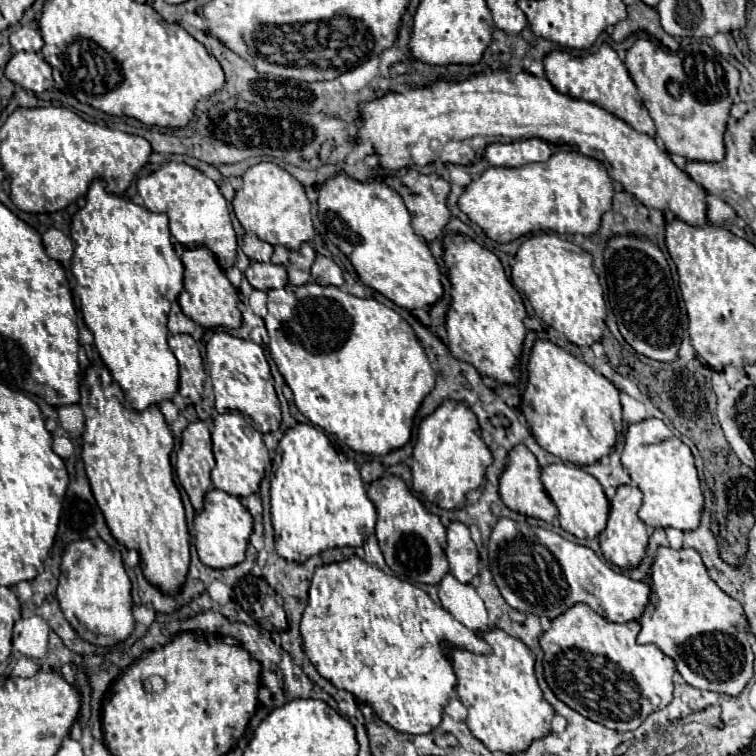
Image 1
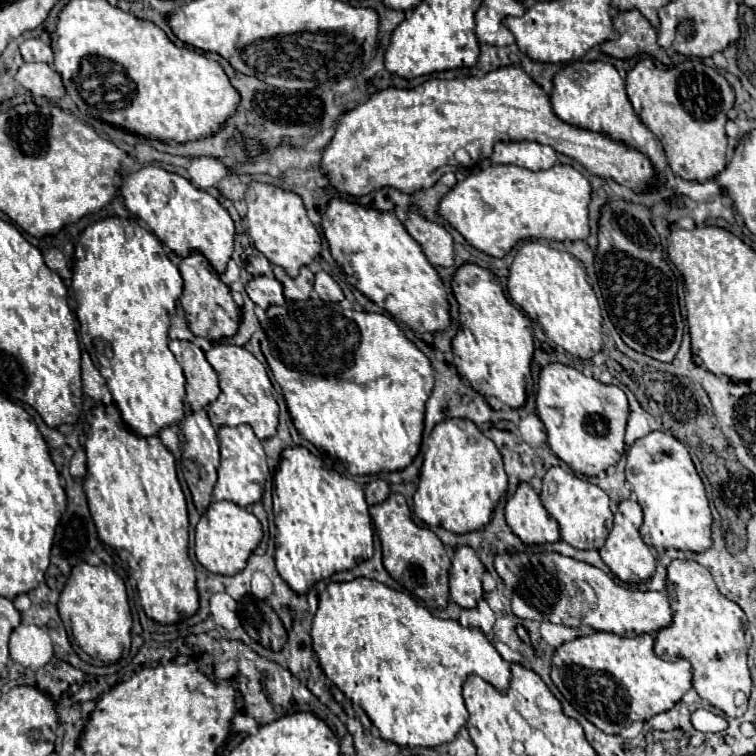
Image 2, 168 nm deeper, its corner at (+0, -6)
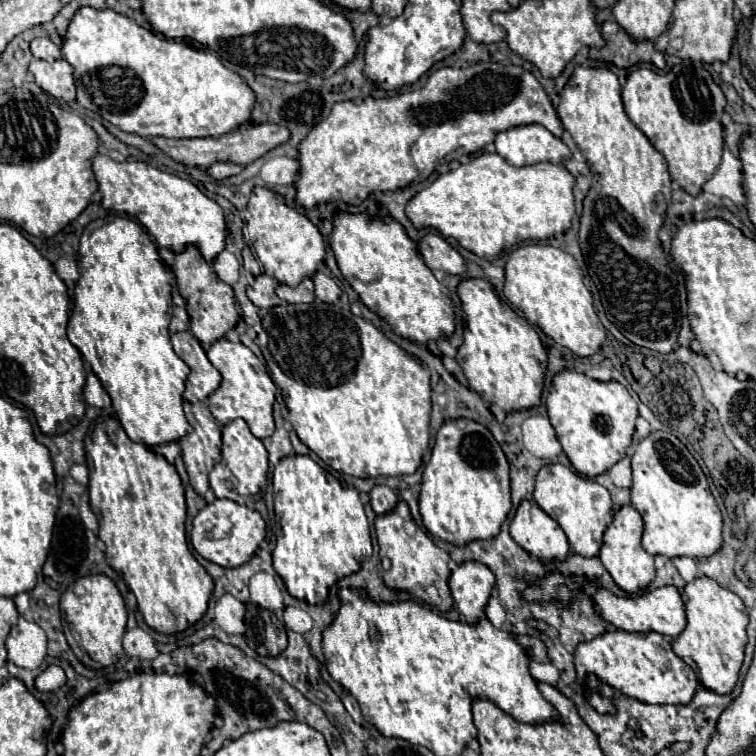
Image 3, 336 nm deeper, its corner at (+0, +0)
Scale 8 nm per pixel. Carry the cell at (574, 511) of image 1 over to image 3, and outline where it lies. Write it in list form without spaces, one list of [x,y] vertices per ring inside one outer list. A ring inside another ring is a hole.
[[[546,464],[536,476],[534,502],[562,526],[572,552],[580,556],[598,556],[604,530],[614,516],[612,498],[604,486],[572,472],[564,464]]]

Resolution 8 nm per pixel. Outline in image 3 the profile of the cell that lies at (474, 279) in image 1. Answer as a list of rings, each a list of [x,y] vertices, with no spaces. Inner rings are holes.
[[[466,278],[458,284],[458,296],[462,300],[462,310],[466,318],[464,328],[464,342],[458,348],[456,360],[474,392],[480,394],[482,400],[490,404],[498,404],[504,412],[516,412],[526,410],[540,404],[540,394],[544,386],[544,370],[546,370],[546,350],[540,342],[538,332],[532,328],[532,324],[518,316],[494,290],[494,286],[488,280],[482,278]]]

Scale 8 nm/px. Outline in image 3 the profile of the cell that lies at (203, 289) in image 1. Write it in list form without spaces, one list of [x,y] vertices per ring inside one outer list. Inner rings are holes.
[[[186,246],[184,252],[176,254],[176,262],[172,266],[172,272],[176,276],[178,290],[182,298],[186,300],[186,310],[190,316],[190,330],[202,344],[212,344],[218,338],[222,338],[228,330],[236,326],[240,320],[240,314],[236,310],[236,298],[232,286],[222,282],[214,268],[202,258],[200,250],[196,246]]]

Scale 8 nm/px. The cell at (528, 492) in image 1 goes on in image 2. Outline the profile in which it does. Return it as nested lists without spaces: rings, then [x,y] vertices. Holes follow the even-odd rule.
[[[520,484],[506,504],[506,522],[526,546],[542,546],[560,540],[558,522],[542,506],[530,484]]]

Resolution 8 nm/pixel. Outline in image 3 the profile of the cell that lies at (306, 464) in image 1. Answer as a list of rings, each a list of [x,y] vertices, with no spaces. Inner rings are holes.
[[[302,454],[284,456],[274,468],[272,484],[274,484],[274,510],[278,524],[276,548],[272,552],[274,570],[284,580],[288,592],[294,598],[306,600],[308,604],[324,604],[328,588],[338,578],[356,572],[362,566],[362,562],[372,556],[370,524],[364,512],[364,504],[360,502],[360,492],[354,486],[342,484],[310,456]]]

